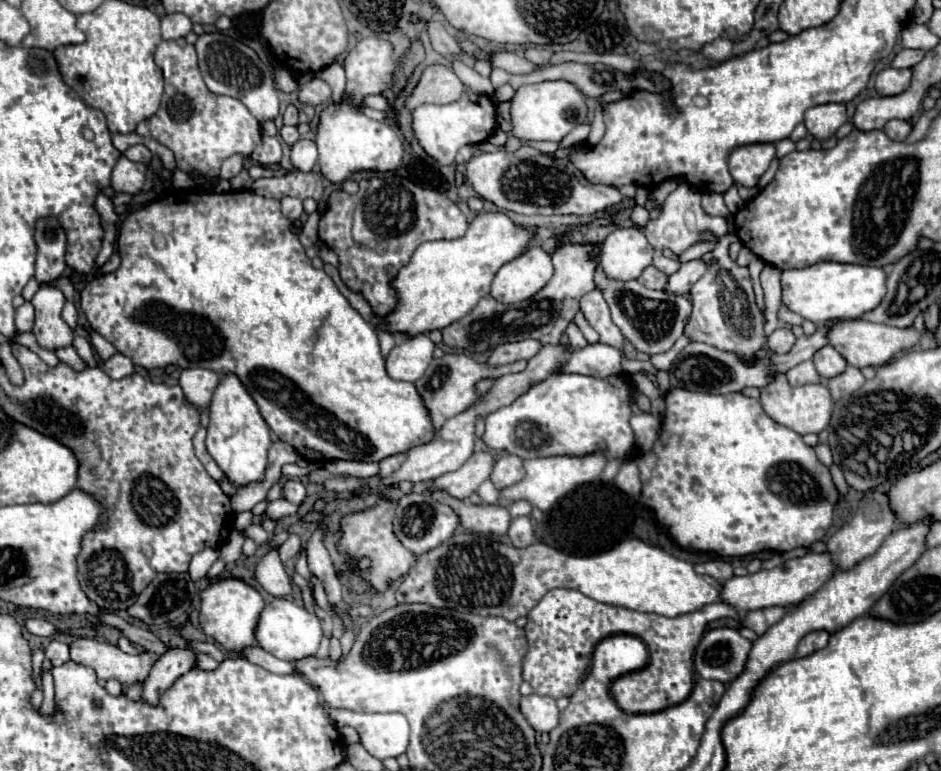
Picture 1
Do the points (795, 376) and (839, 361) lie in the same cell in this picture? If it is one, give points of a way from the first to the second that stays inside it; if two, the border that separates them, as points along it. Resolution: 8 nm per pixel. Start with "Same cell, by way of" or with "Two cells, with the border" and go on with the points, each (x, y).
Two cells, with the border (812, 360), (813, 364), (815, 365), (815, 368), (817, 369), (817, 372), (819, 373), (819, 376), (821, 376), (821, 378), (823, 379), (823, 382)

